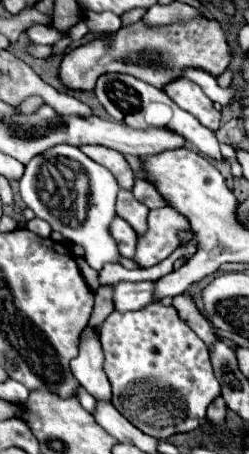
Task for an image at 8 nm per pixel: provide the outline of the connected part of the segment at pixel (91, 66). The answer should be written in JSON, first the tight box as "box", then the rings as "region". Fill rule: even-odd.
{"box":[58,19,230,91],"region":[[[194,19],[162,27],[146,27],[142,21],[138,21],[112,33],[112,41],[106,41],[104,45],[102,41],[92,41],[66,53],[60,63],[58,79],[68,89],[92,91],[96,79],[102,73],[128,73],[162,89],[164,83],[180,77],[180,69],[184,67],[198,67],[212,75],[222,75],[228,67],[228,61],[230,61],[228,37],[220,21]]]}

